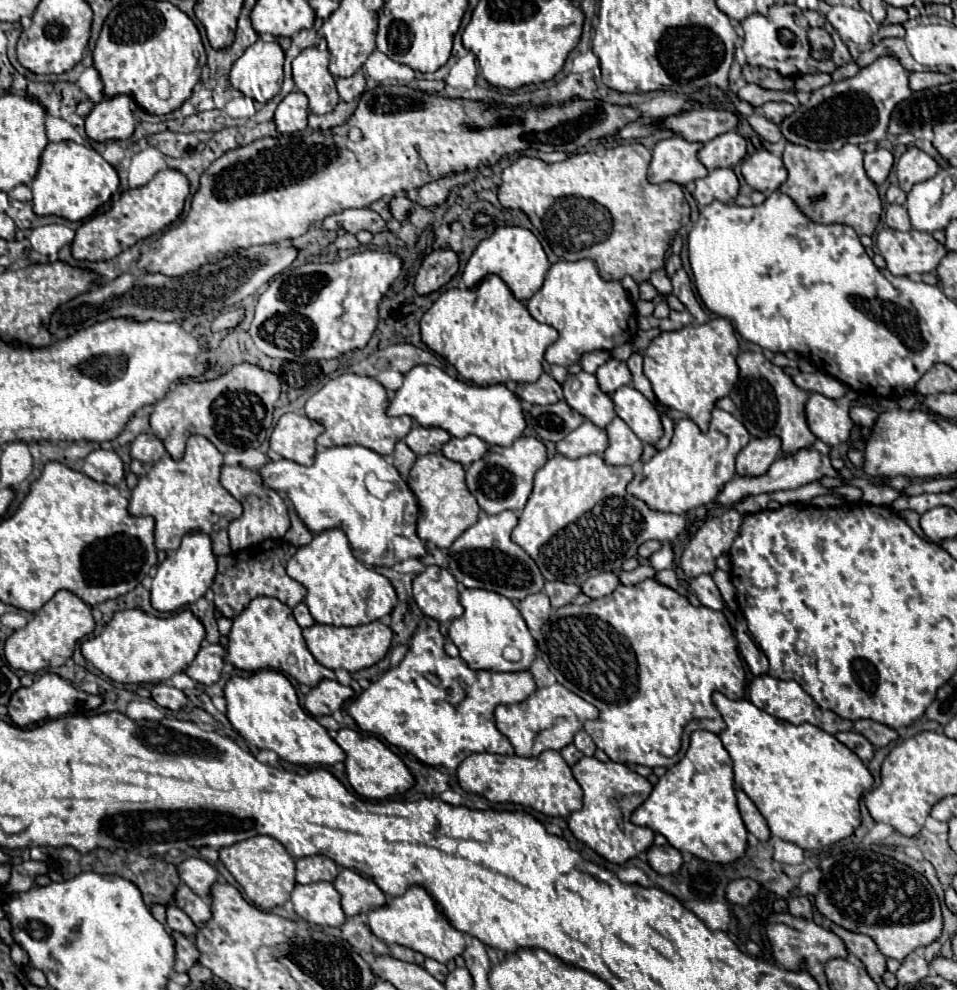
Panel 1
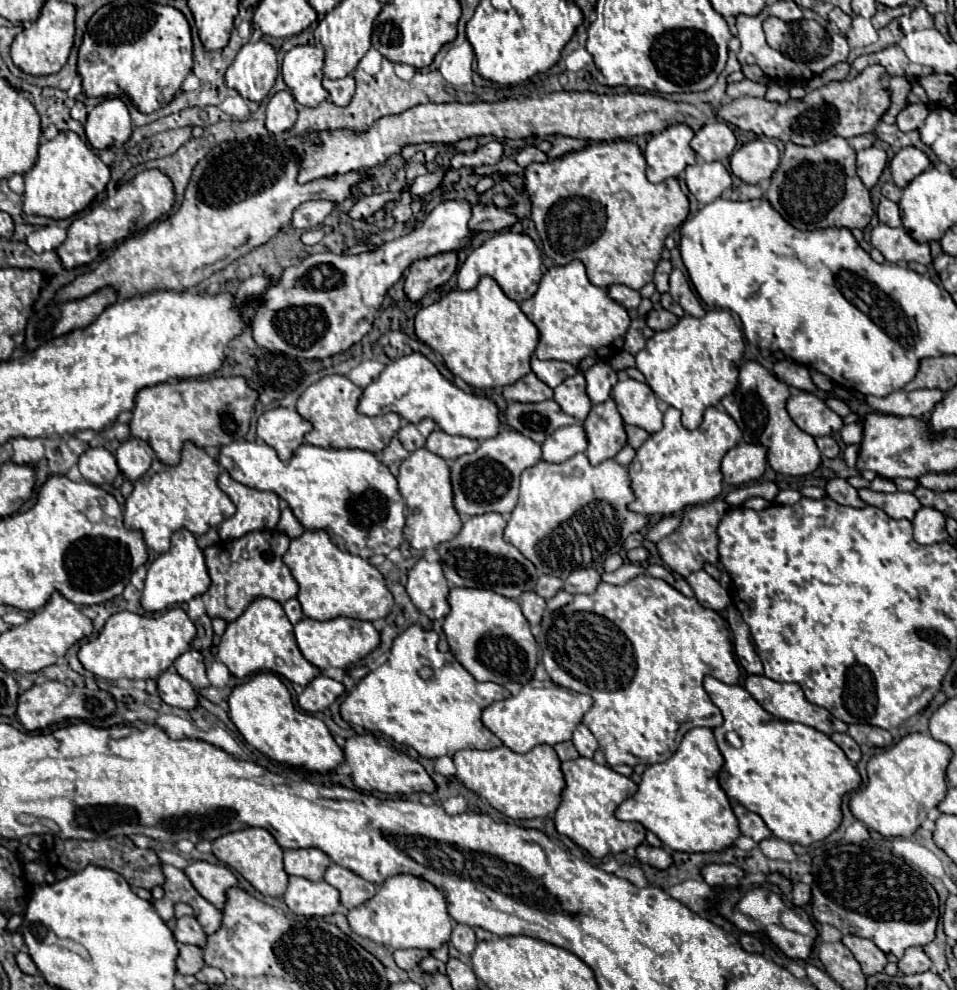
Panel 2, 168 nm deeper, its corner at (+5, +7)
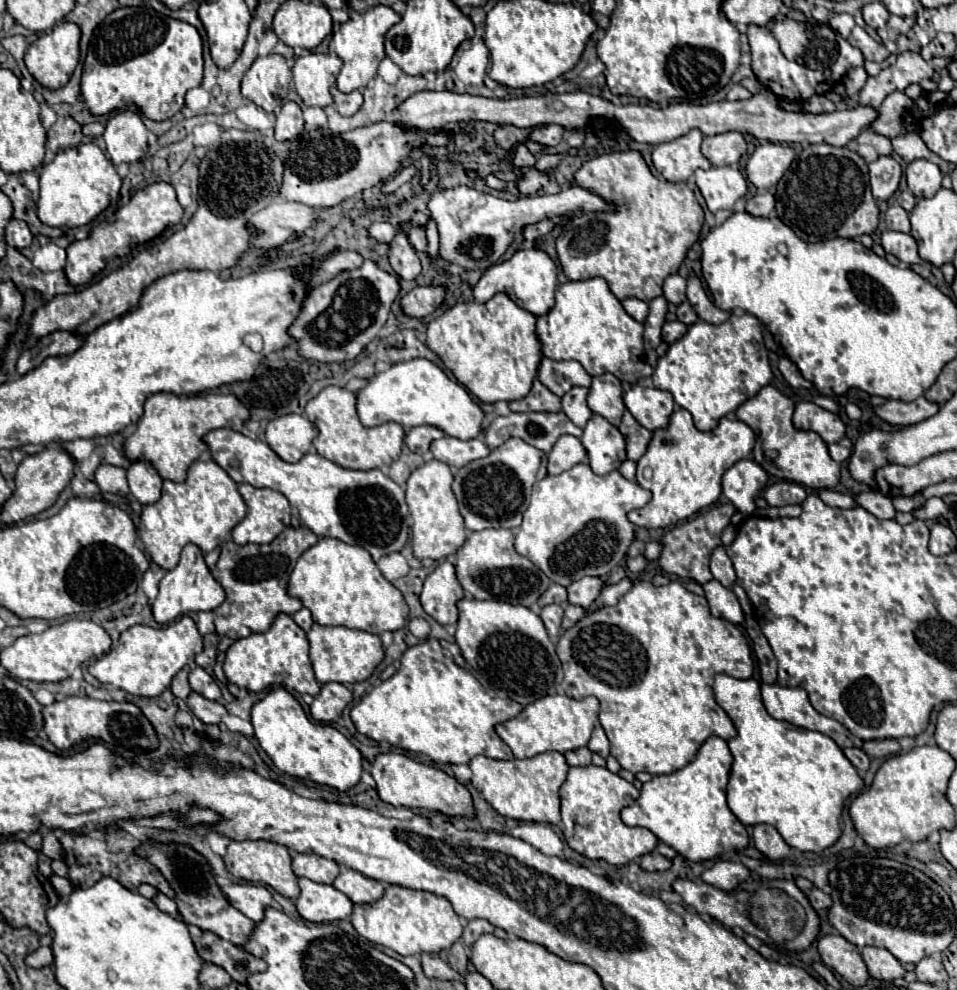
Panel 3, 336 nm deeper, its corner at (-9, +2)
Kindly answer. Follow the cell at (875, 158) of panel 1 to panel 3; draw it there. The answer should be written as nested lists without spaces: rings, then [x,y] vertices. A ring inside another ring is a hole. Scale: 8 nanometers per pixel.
[[[880,156],[870,164],[870,184],[876,200],[888,200],[900,182],[902,168],[892,156]]]

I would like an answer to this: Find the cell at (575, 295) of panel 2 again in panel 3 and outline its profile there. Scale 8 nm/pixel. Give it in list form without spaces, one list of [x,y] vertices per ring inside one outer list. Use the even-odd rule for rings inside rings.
[[[596,276],[560,284],[556,288],[554,308],[548,314],[538,316],[536,334],[546,358],[576,360],[590,376],[610,372],[622,382],[636,384],[652,374],[652,368],[644,362],[644,324],[626,314],[604,278]]]

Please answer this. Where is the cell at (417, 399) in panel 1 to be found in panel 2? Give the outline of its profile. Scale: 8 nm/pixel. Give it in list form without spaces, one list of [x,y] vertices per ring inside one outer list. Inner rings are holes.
[[[422,353],[404,355],[384,367],[384,371],[362,389],[358,401],[358,413],[362,415],[386,415],[396,413],[408,423],[418,423],[424,417],[436,421],[436,425],[448,435],[462,435],[470,439],[496,437],[500,431],[498,407],[482,395],[468,395],[454,383],[442,377],[442,373]]]

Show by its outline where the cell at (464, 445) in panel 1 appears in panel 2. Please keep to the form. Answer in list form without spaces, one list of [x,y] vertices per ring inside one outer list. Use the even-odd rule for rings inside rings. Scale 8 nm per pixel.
[[[434,429],[428,435],[428,439],[426,439],[426,449],[430,449],[432,453],[436,453],[438,457],[442,457],[444,461],[454,461],[460,455],[474,453],[476,445],[478,445],[476,439],[448,435],[448,433],[440,431],[440,429]]]

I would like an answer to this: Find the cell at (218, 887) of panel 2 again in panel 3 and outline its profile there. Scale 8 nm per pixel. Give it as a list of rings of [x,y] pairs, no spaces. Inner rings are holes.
[[[226,884],[220,886],[220,890],[236,910],[240,910],[244,916],[248,916],[254,922],[260,922],[264,916],[264,908],[272,904],[272,896],[264,886]]]

